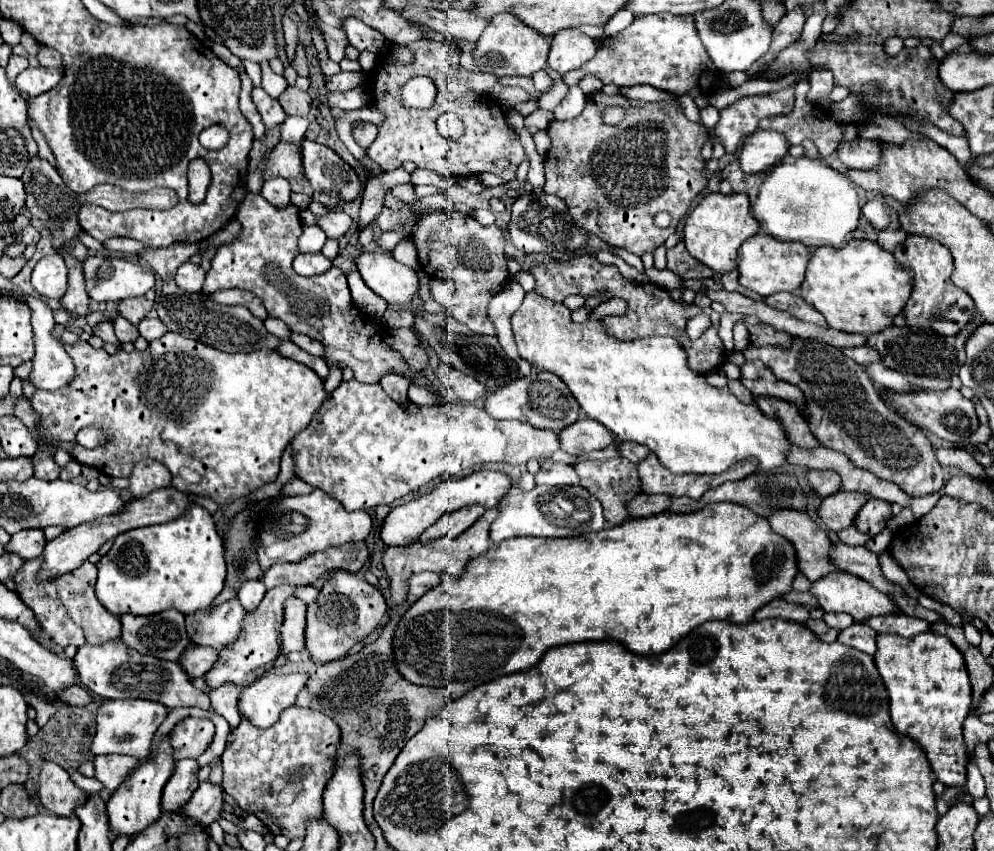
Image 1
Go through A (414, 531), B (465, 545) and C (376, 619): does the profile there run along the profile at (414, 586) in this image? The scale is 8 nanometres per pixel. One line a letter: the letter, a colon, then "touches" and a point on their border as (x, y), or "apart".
A: apart
B: touches (417, 573)
C: apart

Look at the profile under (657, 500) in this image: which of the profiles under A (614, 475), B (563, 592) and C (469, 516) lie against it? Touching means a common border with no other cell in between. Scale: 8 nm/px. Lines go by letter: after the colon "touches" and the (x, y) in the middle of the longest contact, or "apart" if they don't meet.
A: touches (628, 502)
B: touches (649, 515)
C: apart

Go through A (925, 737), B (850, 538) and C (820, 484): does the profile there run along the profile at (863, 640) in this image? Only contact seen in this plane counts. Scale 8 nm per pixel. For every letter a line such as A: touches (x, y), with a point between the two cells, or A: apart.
A: touches (876, 644)
B: apart
C: apart

